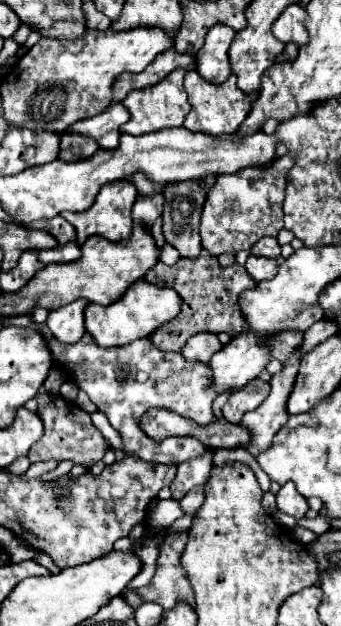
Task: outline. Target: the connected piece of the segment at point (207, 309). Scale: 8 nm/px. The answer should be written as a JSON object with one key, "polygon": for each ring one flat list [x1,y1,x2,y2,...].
{"polygon":[[202,250,196,260,180,258,174,266,166,266,162,260,150,268,150,272,144,276,148,282,160,286,160,288,172,288,182,298,182,310,178,318,168,320,164,328,160,328,156,334,150,336,150,340,160,350,174,350,178,352,186,340,198,332,226,332,230,336,236,336,240,332,246,332,246,324,242,318,242,312,238,308,238,296,242,290,254,288,256,282,248,276,246,268,240,264,232,264,228,268,222,268,210,252]]}

